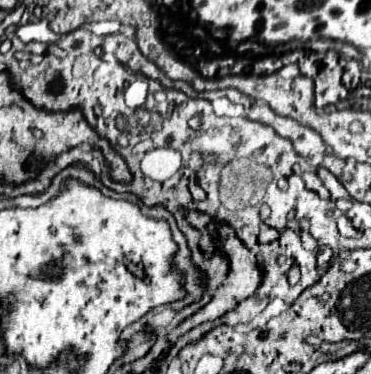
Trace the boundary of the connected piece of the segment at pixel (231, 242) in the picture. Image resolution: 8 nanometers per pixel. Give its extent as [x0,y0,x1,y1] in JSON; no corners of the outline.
[167,210,265,340]

